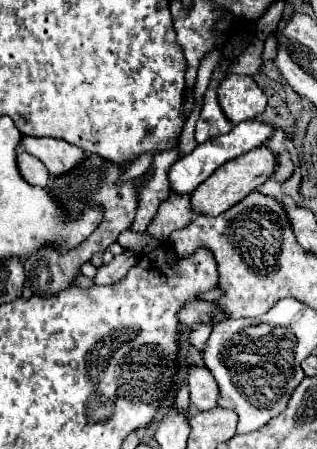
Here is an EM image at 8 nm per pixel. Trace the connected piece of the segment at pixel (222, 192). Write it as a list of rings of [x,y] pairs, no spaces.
[[[262,144],[260,148],[254,148],[252,152],[246,152],[244,156],[238,156],[236,160],[230,160],[224,164],[224,168],[218,168],[196,192],[192,192],[192,208],[194,212],[206,212],[212,216],[218,216],[220,212],[226,212],[234,204],[238,204],[242,198],[246,198],[252,190],[256,190],[260,184],[264,184],[276,170],[278,160],[276,154]]]

